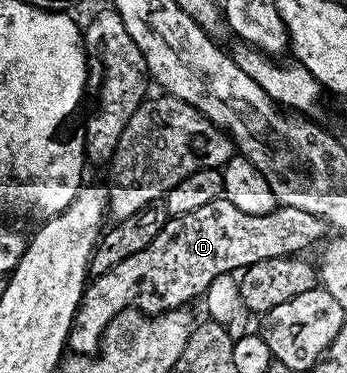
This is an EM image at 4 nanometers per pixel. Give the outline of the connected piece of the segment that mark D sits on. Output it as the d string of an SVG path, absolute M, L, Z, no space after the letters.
M224 198L207 202L207 206L199 206L199 210L191 210L191 214L169 216L155 234L151 246L139 250L139 254L131 254L119 266L107 270L107 274L94 276L85 285L85 293L77 305L77 315L73 317L73 325L69 331L67 348L70 353L79 356L92 356L101 346L101 336L105 328L120 312L136 310L147 316L156 316L158 312L172 312L174 308L188 305L188 300L204 297L205 288L217 276L236 273L238 270L250 268L255 262L274 260L280 256L301 254L308 244L313 244L327 232L325 221L307 210L299 210L299 206L281 204L274 206L265 214L247 214L239 210Z

